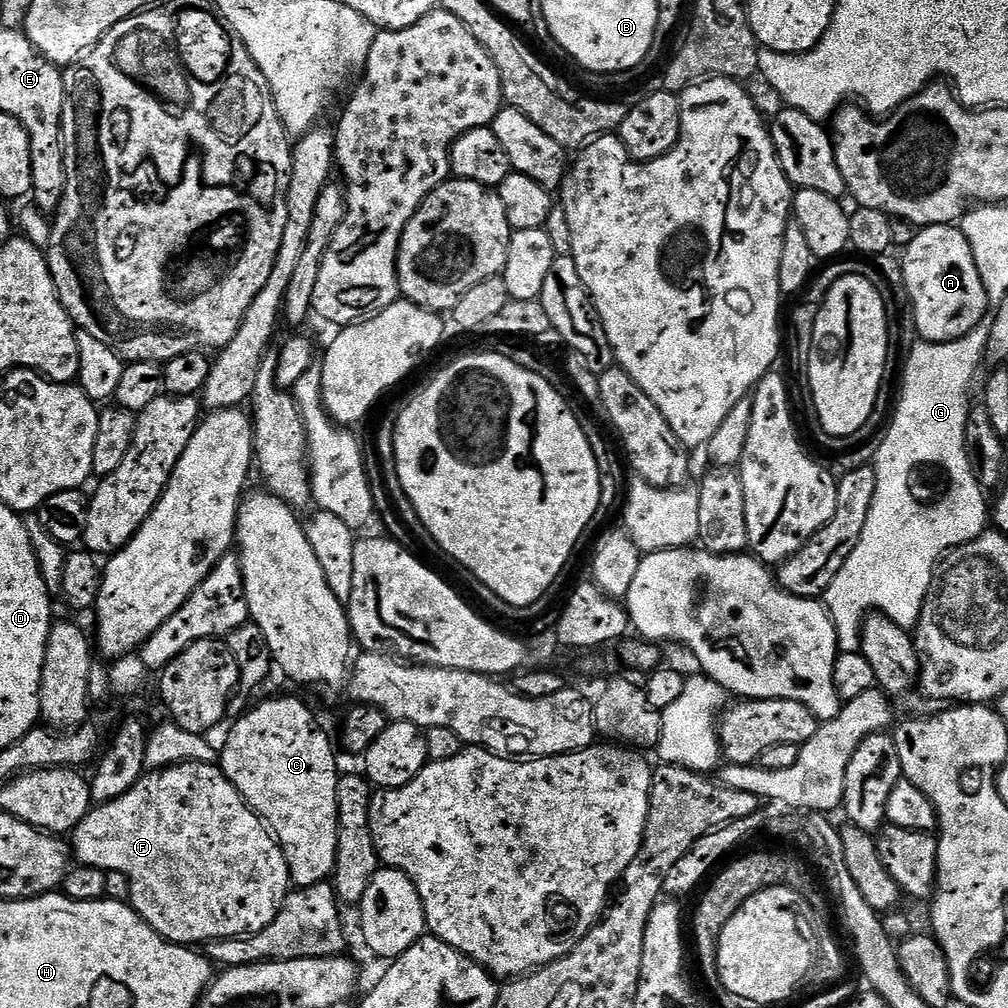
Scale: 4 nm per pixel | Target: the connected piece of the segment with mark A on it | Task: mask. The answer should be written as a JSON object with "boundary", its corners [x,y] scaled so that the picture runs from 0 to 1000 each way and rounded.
{"boundary":[[[928,222],[913,226],[907,240],[896,247],[895,254],[897,282],[905,297],[905,313],[909,316],[914,338],[922,341],[942,339],[962,331],[962,327],[977,320],[982,310],[982,299],[976,274],[966,260],[962,240],[951,225]]]}

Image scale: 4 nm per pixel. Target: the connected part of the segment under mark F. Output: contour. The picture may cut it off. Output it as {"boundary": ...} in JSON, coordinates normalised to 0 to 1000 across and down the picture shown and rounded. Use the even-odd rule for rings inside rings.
{"boundary":[[[188,754],[177,758],[169,758],[158,763],[160,766],[144,765],[139,774],[125,788],[113,792],[104,798],[95,798],[82,812],[81,815],[69,826],[69,845],[75,849],[84,861],[99,861],[103,865],[125,867],[129,874],[129,899],[136,905],[158,929],[170,933],[173,937],[184,938],[202,938],[212,933],[226,933],[230,929],[253,929],[276,907],[282,898],[282,892],[288,884],[286,856],[282,845],[274,835],[274,830],[264,820],[261,813],[247,802],[246,797],[238,791],[238,786],[222,771],[222,766],[210,756]]]}

